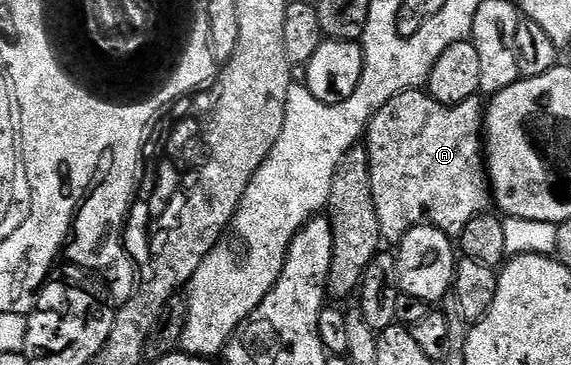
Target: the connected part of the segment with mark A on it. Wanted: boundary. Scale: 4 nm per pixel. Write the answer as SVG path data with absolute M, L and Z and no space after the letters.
M426 91L402 92L394 96L367 126L365 147L369 154L369 170L373 186L373 206L377 210L379 235L384 241L398 242L418 224L428 224L445 235L458 238L473 218L492 207L493 197L485 171L485 108L478 99L457 106L445 106Z

